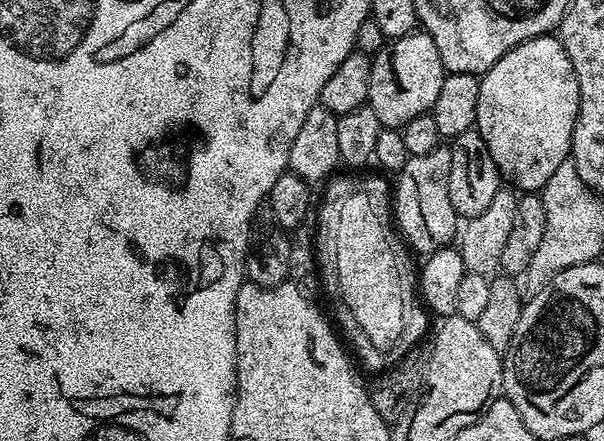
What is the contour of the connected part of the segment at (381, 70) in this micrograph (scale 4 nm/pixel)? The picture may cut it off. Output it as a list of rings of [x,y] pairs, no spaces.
[[[423,31],[408,33],[405,37],[389,40],[372,57],[367,104],[374,115],[378,115],[383,128],[401,130],[410,119],[432,112],[434,99],[438,99],[438,90],[442,88],[445,76],[446,70],[438,55],[438,47],[434,47],[434,39]]]

